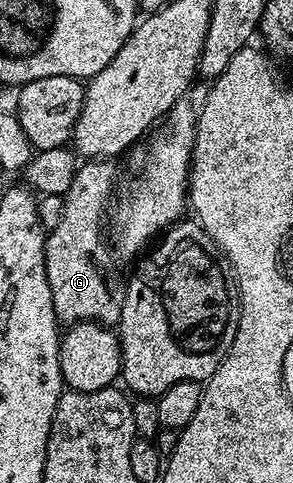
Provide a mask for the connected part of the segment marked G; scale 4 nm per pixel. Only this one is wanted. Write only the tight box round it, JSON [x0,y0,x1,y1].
[45,160,125,328]

